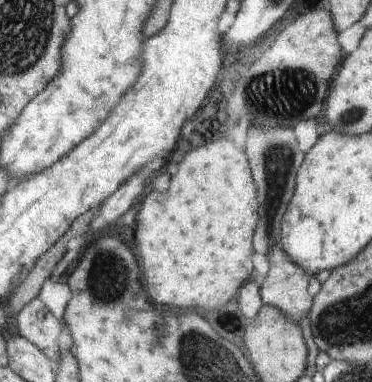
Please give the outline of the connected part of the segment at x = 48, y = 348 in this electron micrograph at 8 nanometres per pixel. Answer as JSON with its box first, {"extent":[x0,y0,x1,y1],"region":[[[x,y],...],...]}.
{"extent":[16,297,60,363],"region":[[[37,297],[16,315],[20,335],[36,345],[53,363],[59,363],[60,321]]]}

